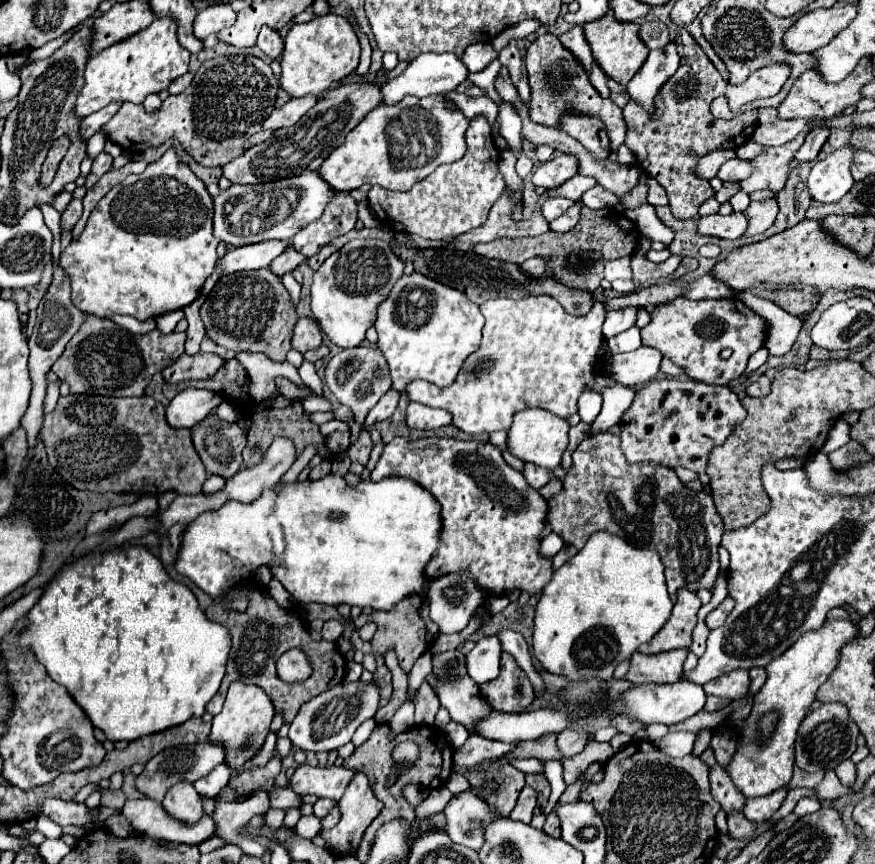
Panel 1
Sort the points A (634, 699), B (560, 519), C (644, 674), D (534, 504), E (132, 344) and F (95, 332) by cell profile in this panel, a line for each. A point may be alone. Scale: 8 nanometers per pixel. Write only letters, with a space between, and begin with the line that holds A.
A
B
C
D
E F

